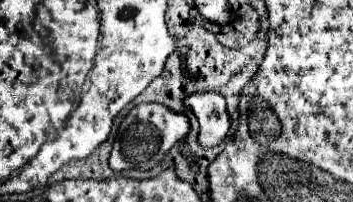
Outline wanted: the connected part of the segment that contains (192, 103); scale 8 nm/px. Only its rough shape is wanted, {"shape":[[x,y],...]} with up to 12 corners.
{"shape":[[191,93],[199,143],[213,147],[229,131],[221,93]]}

